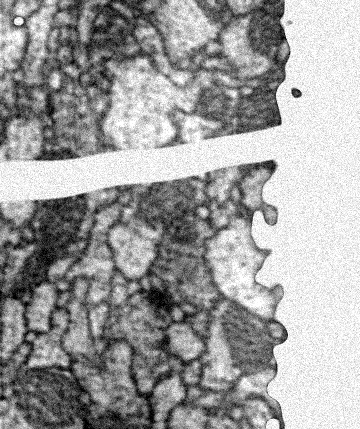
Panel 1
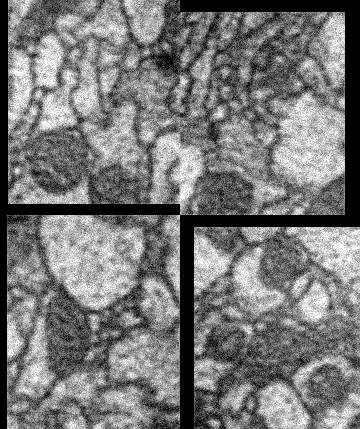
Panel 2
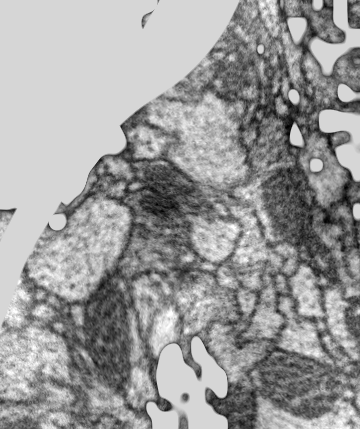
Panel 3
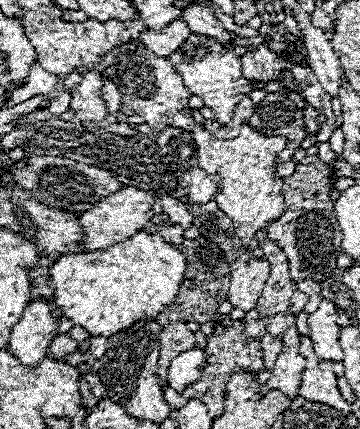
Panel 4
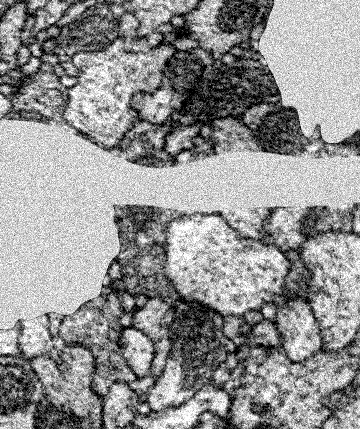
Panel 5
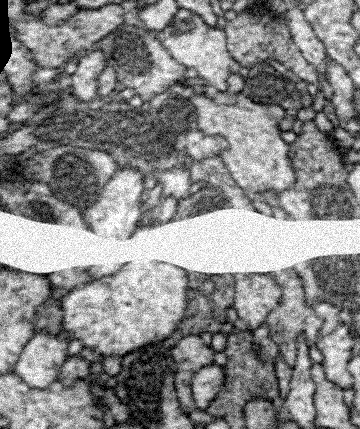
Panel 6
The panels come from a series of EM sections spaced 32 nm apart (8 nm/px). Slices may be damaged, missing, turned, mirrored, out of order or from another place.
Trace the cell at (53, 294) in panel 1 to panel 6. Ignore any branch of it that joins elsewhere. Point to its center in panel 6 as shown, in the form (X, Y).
(336, 350)

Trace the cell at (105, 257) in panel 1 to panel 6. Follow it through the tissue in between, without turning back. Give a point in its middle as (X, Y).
(285, 325)

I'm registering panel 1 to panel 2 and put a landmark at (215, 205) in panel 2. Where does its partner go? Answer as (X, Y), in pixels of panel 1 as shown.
(53, 219)

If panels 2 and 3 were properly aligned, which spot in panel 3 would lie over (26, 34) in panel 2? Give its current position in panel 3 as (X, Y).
(325, 265)

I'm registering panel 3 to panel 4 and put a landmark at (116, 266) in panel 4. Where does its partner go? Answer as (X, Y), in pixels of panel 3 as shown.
(72, 237)

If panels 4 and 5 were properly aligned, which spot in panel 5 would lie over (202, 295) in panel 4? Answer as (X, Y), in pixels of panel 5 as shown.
(142, 262)

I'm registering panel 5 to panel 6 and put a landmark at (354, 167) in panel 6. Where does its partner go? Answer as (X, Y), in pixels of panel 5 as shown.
(3, 97)

